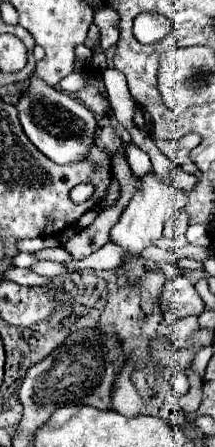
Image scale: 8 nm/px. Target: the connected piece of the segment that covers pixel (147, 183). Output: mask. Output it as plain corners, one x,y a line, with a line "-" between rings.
156,173
142,177
142,187
130,199
118,223
110,229
110,241
124,249
124,259
138,259
146,247
154,245
154,239
162,237
162,229
164,229
162,223
168,215
168,207
172,207
172,201
174,201
172,187
164,183

